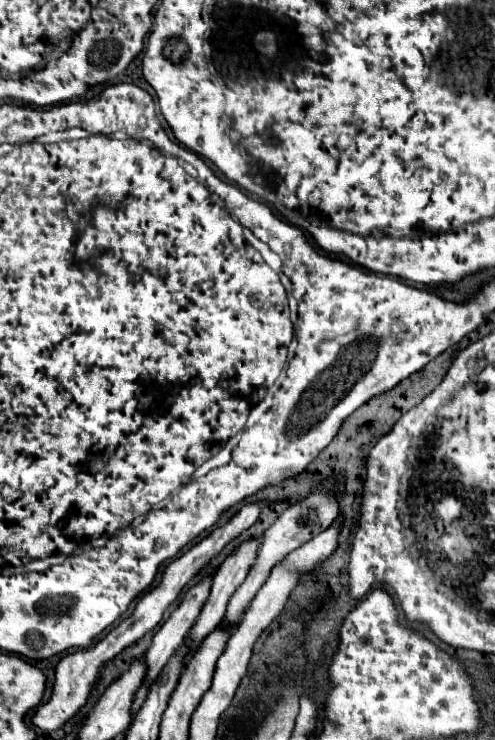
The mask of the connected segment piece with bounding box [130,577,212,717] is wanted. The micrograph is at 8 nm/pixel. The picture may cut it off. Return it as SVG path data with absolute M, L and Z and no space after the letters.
M204 577L196 587L188 589L188 591L186 591L186 595L184 595L184 599L182 599L182 603L174 609L174 613L170 615L170 619L168 619L168 621L160 627L160 631L154 635L154 643L152 643L152 647L150 647L150 649L146 651L146 655L144 655L146 675L144 675L142 685L140 685L140 687L138 687L138 691L134 693L134 701L132 701L132 709L130 709L130 715L132 715L132 717L142 709L142 705L144 705L144 701L146 701L146 695L148 695L148 691L150 691L152 683L160 677L160 671L166 667L166 663L170 661L170 657L174 655L174 651L182 645L182 641L184 641L184 637L186 637L188 629L192 627L192 623L194 623L194 621L196 621L196 617L200 615L200 609L202 609L202 605L204 605L204 601L208 599L210 585L212 585L212 577Z

